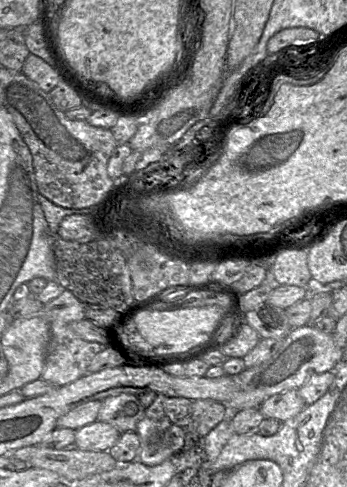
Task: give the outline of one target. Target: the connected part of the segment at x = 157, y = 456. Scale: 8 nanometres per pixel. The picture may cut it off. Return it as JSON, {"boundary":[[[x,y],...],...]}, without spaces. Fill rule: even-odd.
{"boundary":[[[157,394],[150,406],[144,409],[142,418],[136,425],[139,448],[134,461],[147,466],[155,466],[167,458],[179,453],[184,447],[186,429],[172,423],[165,413],[165,395]]]}

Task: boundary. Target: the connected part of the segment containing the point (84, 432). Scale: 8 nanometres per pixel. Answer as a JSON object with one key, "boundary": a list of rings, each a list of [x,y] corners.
{"boundary":[[[97,420],[75,431],[74,446],[82,450],[108,451],[120,434],[112,425]]]}

